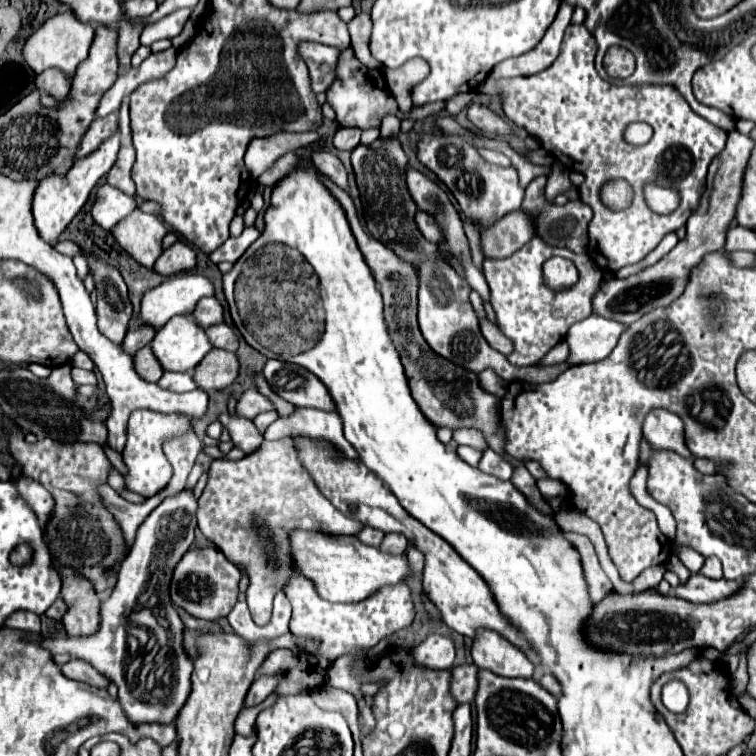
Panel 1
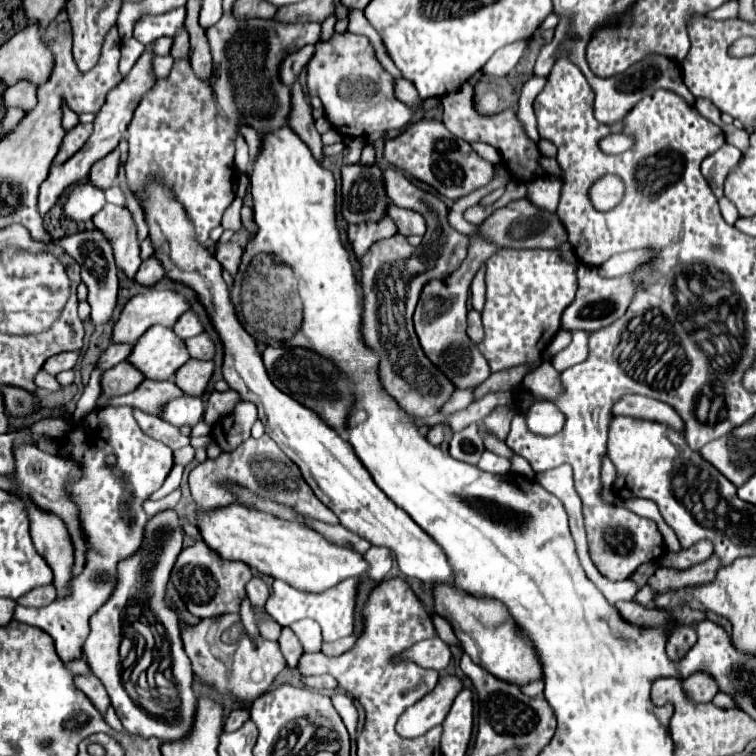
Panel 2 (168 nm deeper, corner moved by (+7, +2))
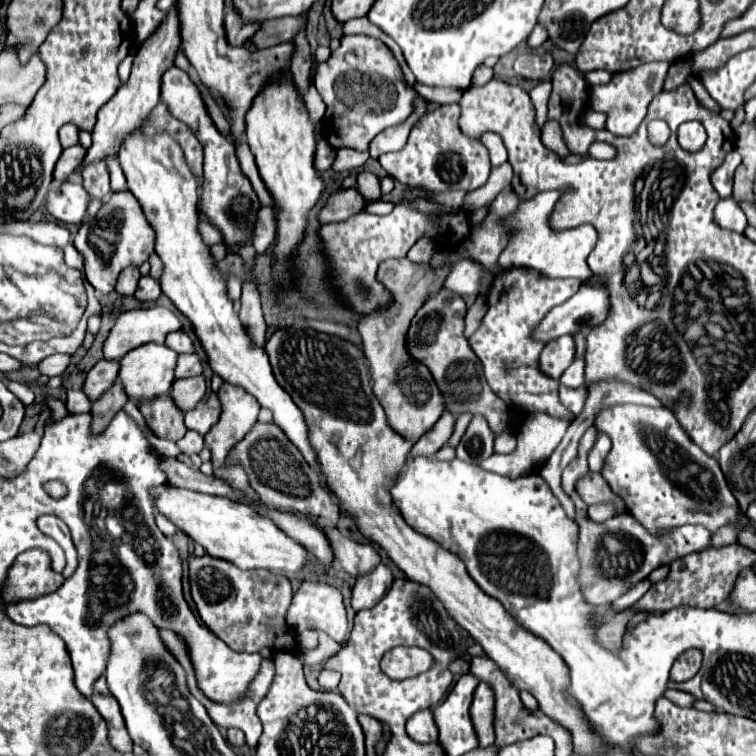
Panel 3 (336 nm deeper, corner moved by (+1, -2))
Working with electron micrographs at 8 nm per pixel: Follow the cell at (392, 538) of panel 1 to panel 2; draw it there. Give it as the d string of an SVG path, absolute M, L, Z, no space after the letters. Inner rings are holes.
M371 547L363 559L367 561L367 579L379 583L391 569L391 551L383 547Z

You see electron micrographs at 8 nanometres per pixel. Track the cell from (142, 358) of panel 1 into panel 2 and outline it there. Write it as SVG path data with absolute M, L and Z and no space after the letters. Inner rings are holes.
M127 361L111 367L101 377L101 389L103 389L103 393L97 399L97 409L101 409L111 397L131 393L141 381L143 381L143 375L133 365L129 365Z

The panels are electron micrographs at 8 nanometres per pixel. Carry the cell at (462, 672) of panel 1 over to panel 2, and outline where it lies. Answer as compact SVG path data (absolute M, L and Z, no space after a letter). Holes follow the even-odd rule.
M455 675L441 677L429 695L425 695L399 717L397 733L403 737L419 737L435 725L441 725L461 687L463 683Z

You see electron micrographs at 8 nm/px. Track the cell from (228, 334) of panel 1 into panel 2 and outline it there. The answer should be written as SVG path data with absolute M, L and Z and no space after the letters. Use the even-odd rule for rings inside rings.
M201 333L197 337L187 339L185 347L187 347L191 359L201 359L201 361L209 361L215 353L215 345L213 345L213 341L209 339L207 333Z

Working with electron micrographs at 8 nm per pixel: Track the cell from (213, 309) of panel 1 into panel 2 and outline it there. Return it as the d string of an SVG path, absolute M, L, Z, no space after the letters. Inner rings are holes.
M187 311L187 313L183 313L183 315L179 317L179 321L173 325L173 329L175 329L175 335L185 341L185 339L189 339L189 337L199 335L199 333L203 331L203 325L201 325L199 317L197 317L193 311Z

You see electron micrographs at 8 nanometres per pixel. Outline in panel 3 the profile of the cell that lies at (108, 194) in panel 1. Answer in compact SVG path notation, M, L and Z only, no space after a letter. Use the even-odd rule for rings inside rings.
M63 183L59 189L51 189L47 195L47 211L61 223L83 223L87 207L91 203L83 185Z

